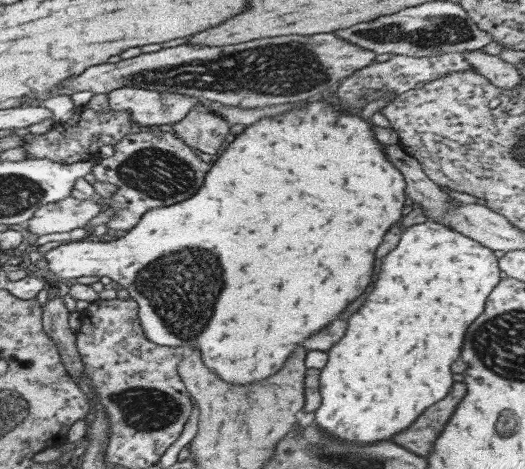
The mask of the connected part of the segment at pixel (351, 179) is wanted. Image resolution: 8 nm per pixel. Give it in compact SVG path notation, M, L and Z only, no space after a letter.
M314 101L314 103L310 103L310 105L304 107L304 109L288 111L288 113L284 113L284 115L276 117L276 119L260 119L260 123L254 123L254 125L246 127L246 129L244 129L244 131L242 131L242 133L240 133L240 135L238 135L238 137L236 137L236 139L234 139L234 141L232 141L232 143L230 143L230 145L228 145L228 147L218 155L218 159L214 161L214 165L212 165L212 167L208 169L208 173L204 175L204 185L196 191L195 195L192 195L189 199L180 201L180 203L174 203L167 207L154 207L153 209L144 212L144 214L140 216L140 220L138 220L135 227L132 227L132 229L128 230L124 236L121 236L112 242L80 240L77 242L62 243L41 255L42 259L46 259L45 269L52 272L52 274L59 279L88 277L88 275L108 277L108 279L115 281L120 285L120 287L126 289L129 297L131 297L131 299L137 304L138 321L140 321L140 327L142 327L142 331L144 331L145 338L148 339L148 341L160 346L184 347L186 350L196 347L198 353L200 353L200 359L202 359L204 367L208 367L208 369L210 369L218 379L224 379L226 383L236 383L236 385L252 385L252 383L258 383L258 381L262 381L262 379L274 375L274 373L284 365L284 361L288 359L288 355L294 351L296 345L300 345L300 343L302 343L306 337L310 337L312 333L316 333L316 331L324 329L326 325L330 325L330 323L332 323L332 321L342 313L342 309L344 309L352 299L356 299L356 297L366 289L366 285L368 285L370 279L372 279L372 271L374 271L374 251L376 251L376 247L380 245L380 239L382 239L382 235L386 233L386 229L388 229L390 225L394 225L394 223L400 219L400 215L402 215L402 213L400 213L402 207L404 207L404 193L402 193L402 189L404 189L404 181L402 181L402 175L400 175L400 173L398 173L398 171L396 171L396 169L394 169L386 159L384 159L384 153L380 151L380 145L378 145L378 141L374 139L370 127L372 127L370 123L362 121L362 119L354 119L352 115L334 113L332 107L326 105L326 103L322 103L322 101Z

